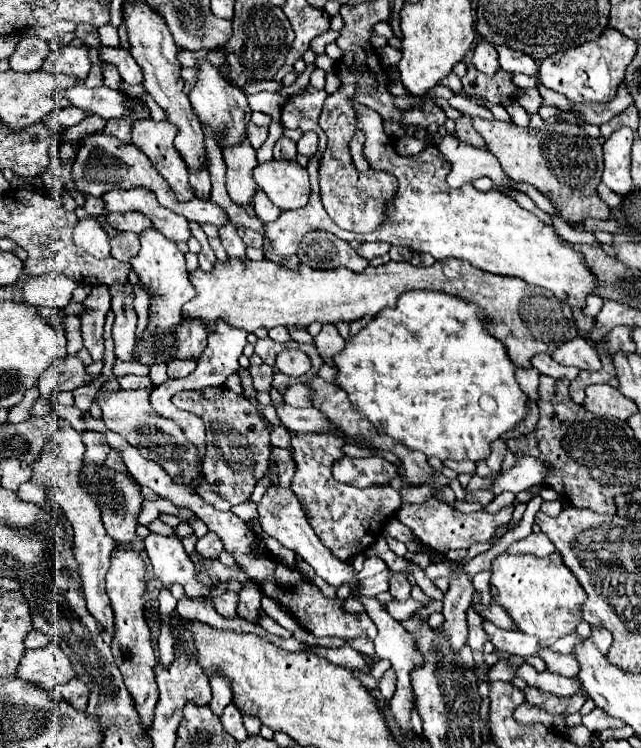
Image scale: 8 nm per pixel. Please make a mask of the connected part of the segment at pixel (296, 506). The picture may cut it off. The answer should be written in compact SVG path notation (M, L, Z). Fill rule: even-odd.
M271 485L271 487L265 491L261 503L257 505L257 511L259 511L259 523L261 523L261 527L263 527L271 537L275 537L283 547L295 551L303 561L307 561L307 563L315 569L315 573L317 573L319 577L323 577L329 585L339 587L339 585L343 585L343 583L349 583L349 585L355 589L355 585L357 585L359 581L357 581L357 573L353 571L351 563L349 563L349 561L339 561L339 559L331 557L331 551L319 541L319 537L315 535L315 531L313 531L311 525L307 523L307 517L305 517L305 513L303 513L303 507L291 489L281 487L281 485Z

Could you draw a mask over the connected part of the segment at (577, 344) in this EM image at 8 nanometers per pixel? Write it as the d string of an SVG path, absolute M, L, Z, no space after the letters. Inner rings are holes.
M575 337L567 343L563 343L561 347L557 347L551 357L567 367L577 367L583 371L595 371L599 369L599 357L595 353L595 349L583 339L583 337Z

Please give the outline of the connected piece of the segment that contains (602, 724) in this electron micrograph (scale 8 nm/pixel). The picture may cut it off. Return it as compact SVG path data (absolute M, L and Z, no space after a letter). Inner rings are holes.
M593 709L593 713L585 715L585 727L589 731L603 731L603 729L615 729L615 727L621 727L623 723L619 719L613 719L609 717L607 713L603 713L601 709Z

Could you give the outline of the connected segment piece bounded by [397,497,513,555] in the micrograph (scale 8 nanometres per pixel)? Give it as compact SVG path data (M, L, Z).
M431 497L429 501L421 503L421 505L403 505L397 513L397 519L403 525L407 525L425 547L429 547L435 553L445 555L449 549L465 549L465 547L471 547L473 543L491 541L493 533L499 527L511 523L511 515L513 515L513 505L507 505L499 513L493 513L493 515L487 513L485 509L471 513L471 515L463 515L463 513L457 513L453 505Z

